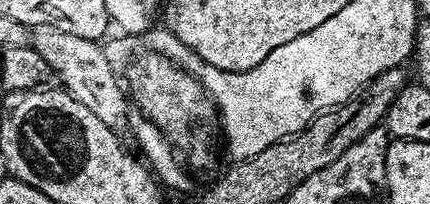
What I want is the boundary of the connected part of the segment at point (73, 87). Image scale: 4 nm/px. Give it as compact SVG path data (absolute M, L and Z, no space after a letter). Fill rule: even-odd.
M40 26L33 31L32 45L36 52L40 52L40 56L44 56L44 60L50 65L51 71L62 80L61 85L67 94L71 94L76 100L80 100L80 104L84 104L84 108L88 108L88 112L93 112L100 120L104 120L104 124L108 124L108 128L112 128L115 132L122 132L127 129L128 118L126 122L126 102L128 106L128 94L118 83L119 75L112 68L112 64L108 64L108 56L105 49L95 39L85 38L84 36L72 36L72 32L60 32L60 28L52 28L51 26Z

